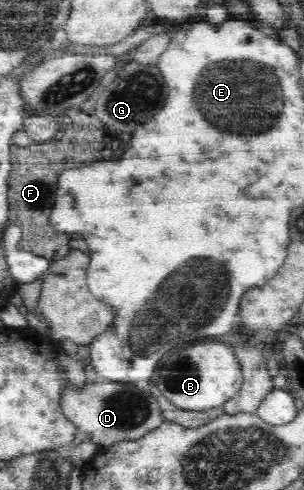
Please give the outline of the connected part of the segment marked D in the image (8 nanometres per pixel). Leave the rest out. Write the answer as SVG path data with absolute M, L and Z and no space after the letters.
M96 379L95 382L74 388L68 381L61 393L59 408L80 431L87 433L90 442L98 449L111 447L120 441L141 439L166 420L163 404L149 390L141 391L135 383Z

